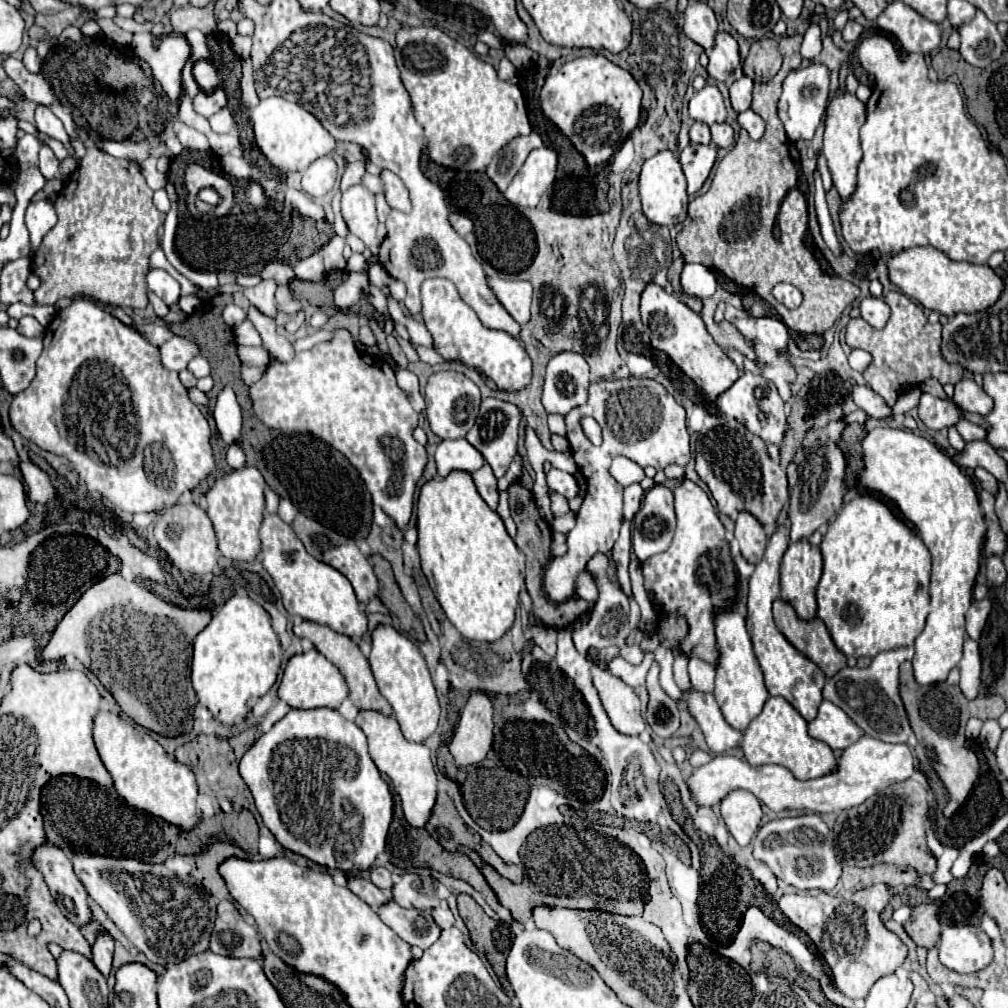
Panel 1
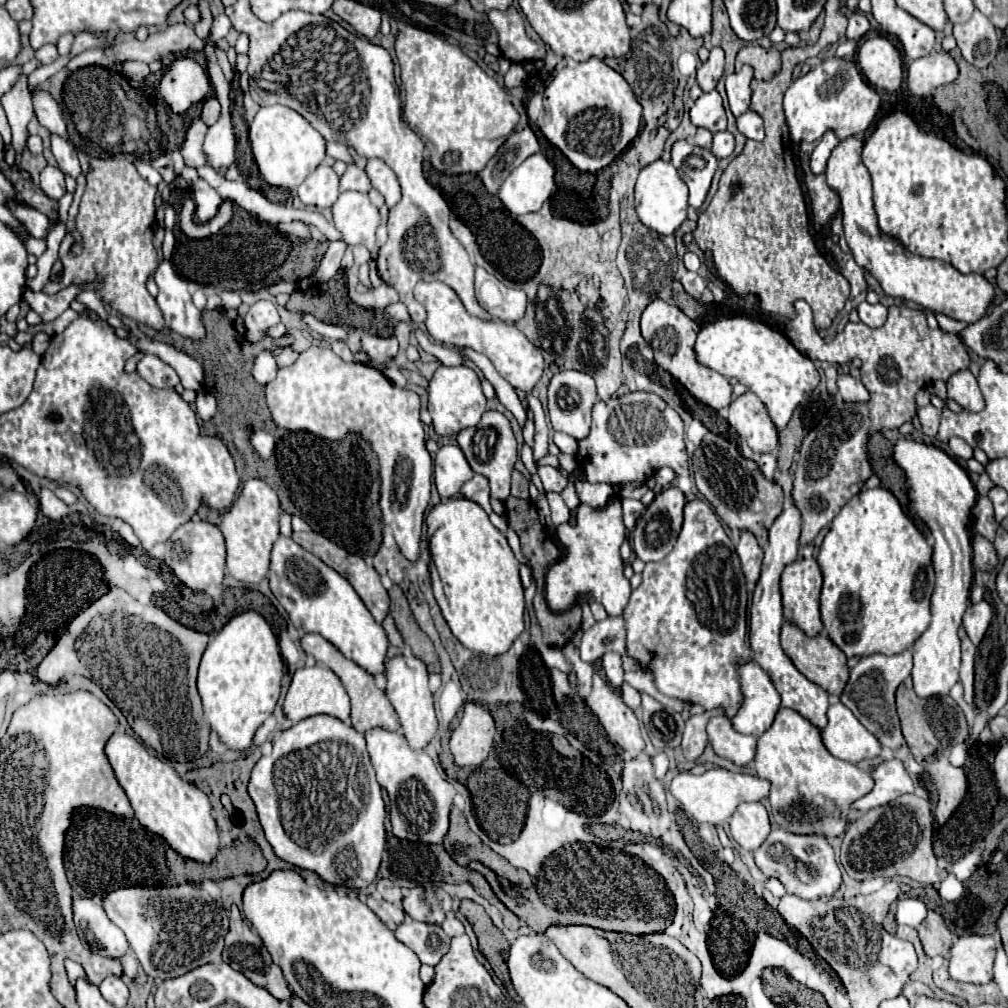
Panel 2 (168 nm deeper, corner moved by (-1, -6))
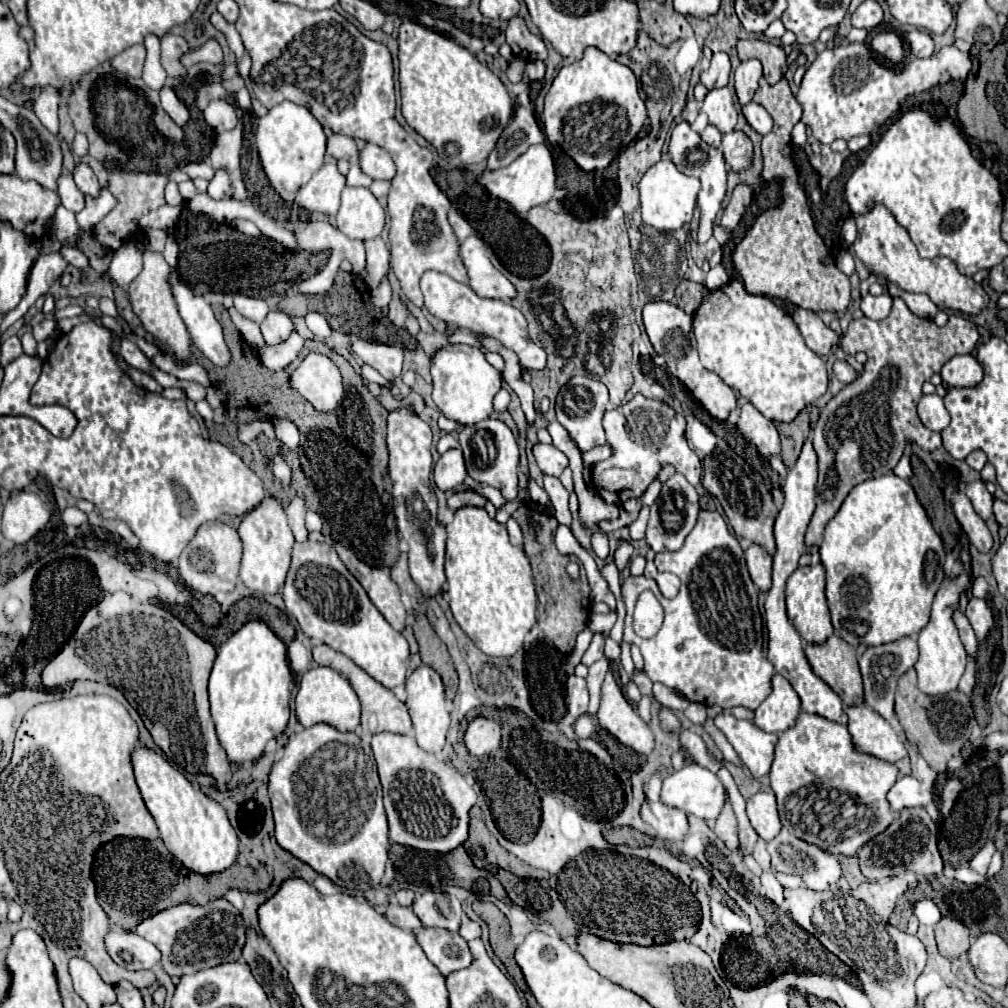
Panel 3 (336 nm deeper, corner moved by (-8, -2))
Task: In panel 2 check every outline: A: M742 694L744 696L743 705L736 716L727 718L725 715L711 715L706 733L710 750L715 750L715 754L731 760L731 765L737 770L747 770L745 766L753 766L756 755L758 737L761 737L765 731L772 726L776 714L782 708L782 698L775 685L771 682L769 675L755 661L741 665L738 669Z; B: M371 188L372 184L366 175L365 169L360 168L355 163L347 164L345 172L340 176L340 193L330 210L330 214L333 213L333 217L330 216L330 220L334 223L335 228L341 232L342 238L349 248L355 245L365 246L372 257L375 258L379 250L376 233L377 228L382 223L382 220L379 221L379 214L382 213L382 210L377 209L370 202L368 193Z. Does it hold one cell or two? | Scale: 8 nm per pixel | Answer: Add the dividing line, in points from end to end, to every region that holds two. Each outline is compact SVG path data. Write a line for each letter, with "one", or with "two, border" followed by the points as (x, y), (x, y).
A: two, border (730, 719), (732, 726), (737, 731), (757, 737)
B: two, border (340, 193), (346, 190), (367, 193)

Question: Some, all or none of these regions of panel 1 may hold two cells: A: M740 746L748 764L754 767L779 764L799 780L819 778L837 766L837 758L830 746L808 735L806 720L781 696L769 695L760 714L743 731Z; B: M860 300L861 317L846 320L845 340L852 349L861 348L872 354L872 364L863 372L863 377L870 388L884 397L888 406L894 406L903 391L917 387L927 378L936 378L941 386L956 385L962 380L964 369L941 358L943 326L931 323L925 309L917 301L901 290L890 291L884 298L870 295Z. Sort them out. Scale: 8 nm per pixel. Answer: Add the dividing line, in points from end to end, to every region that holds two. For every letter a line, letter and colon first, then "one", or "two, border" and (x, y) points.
A: one
B: two, border (884, 298), (885, 303), (889, 307), (890, 315), (882, 327), (874, 327), (861, 317)

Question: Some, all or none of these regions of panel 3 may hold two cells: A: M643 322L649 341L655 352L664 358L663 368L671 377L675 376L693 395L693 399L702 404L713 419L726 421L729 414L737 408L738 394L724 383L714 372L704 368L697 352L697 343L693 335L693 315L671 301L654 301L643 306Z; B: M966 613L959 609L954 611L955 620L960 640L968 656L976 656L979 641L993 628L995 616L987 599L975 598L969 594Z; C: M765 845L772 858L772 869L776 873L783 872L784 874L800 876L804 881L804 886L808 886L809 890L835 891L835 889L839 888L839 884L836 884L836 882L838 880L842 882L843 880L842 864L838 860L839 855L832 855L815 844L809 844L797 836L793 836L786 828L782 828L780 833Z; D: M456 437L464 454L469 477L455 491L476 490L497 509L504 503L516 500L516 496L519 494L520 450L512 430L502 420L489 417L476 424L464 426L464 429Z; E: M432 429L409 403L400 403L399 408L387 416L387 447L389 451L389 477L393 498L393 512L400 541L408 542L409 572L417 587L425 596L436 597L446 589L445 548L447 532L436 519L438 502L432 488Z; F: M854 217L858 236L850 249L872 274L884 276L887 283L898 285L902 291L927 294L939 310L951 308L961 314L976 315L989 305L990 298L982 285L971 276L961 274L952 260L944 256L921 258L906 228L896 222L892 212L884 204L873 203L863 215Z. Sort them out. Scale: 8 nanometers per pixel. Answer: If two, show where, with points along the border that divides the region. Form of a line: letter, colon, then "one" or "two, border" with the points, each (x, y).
A: one
B: two, border (965, 614), (975, 636), (979, 640)
C: one
D: two, border (468, 477), (472, 477), (478, 482), (492, 485), (507, 501)
E: one
F: one

